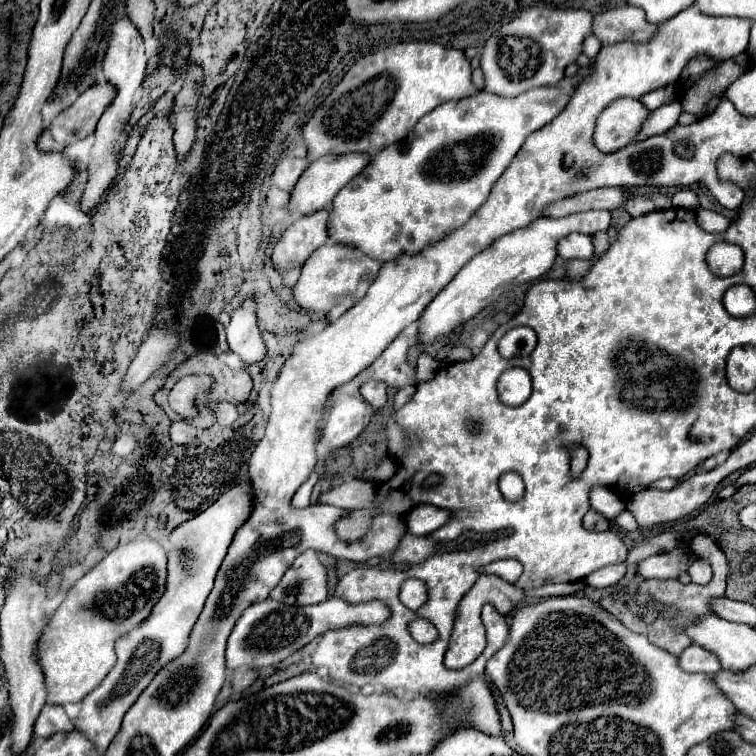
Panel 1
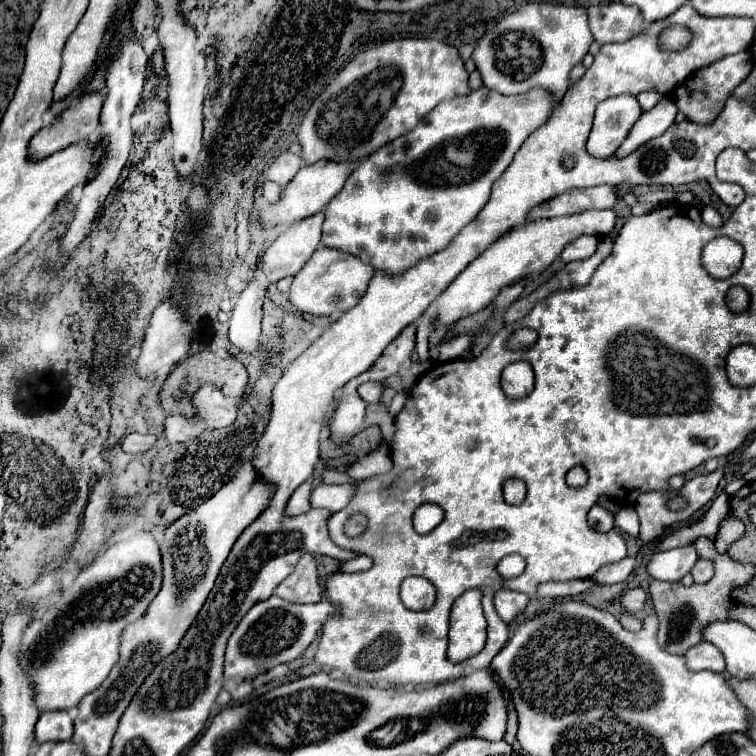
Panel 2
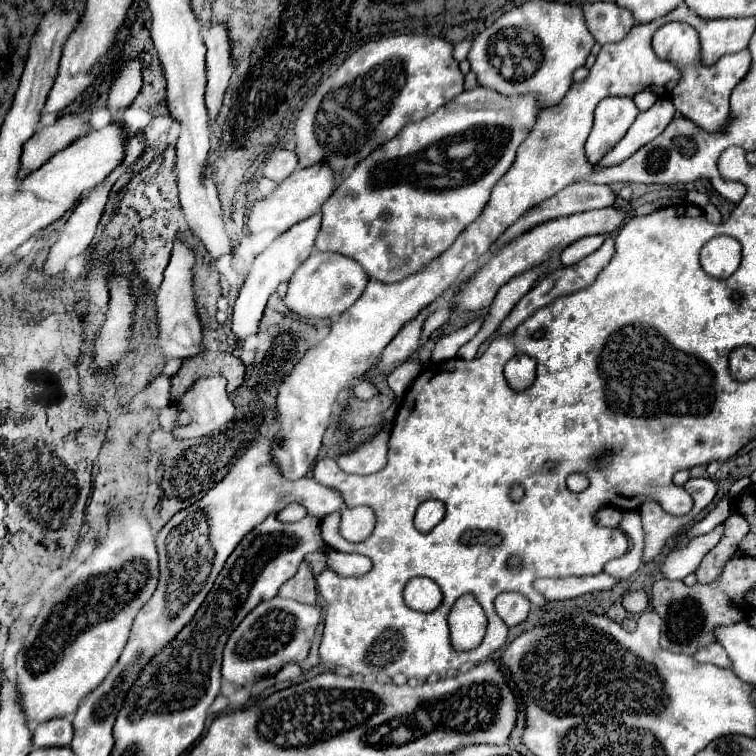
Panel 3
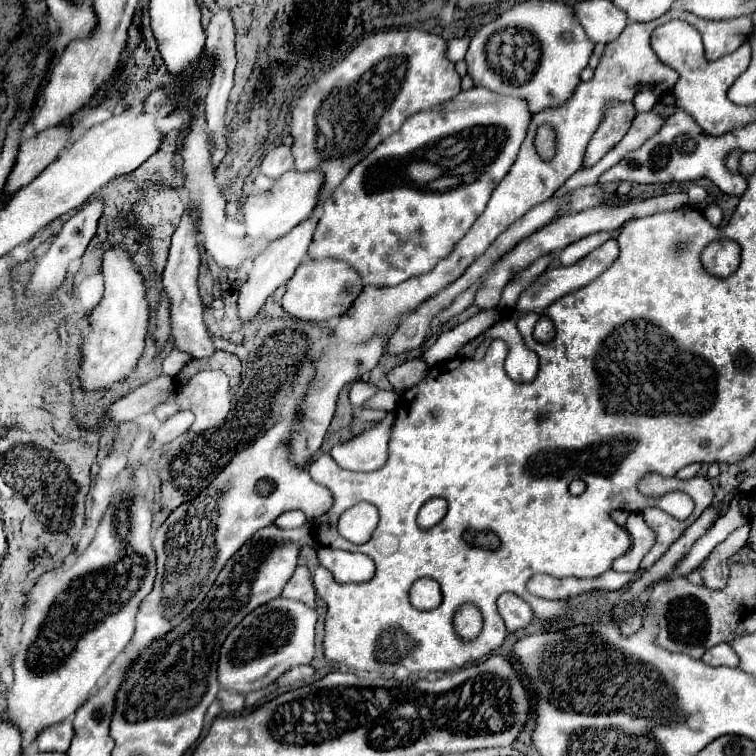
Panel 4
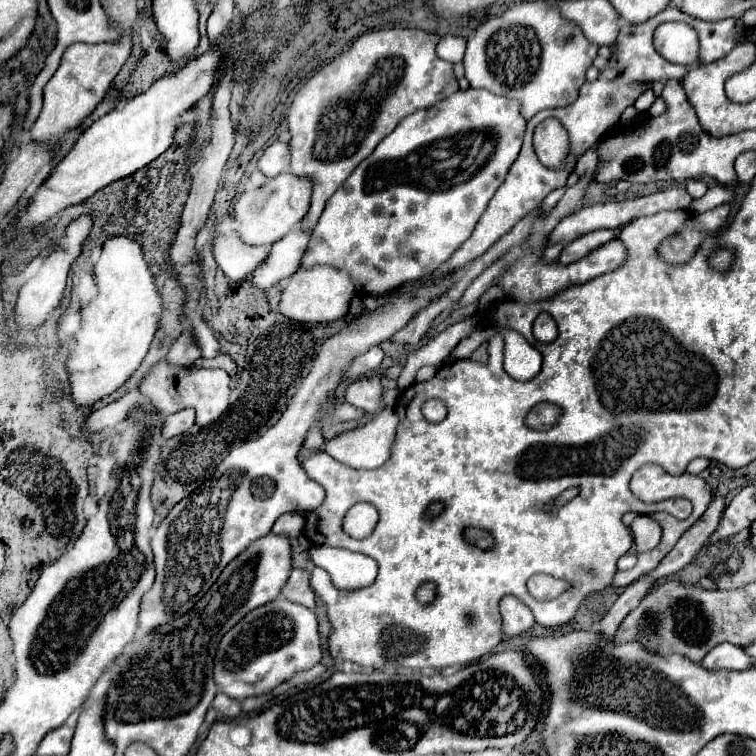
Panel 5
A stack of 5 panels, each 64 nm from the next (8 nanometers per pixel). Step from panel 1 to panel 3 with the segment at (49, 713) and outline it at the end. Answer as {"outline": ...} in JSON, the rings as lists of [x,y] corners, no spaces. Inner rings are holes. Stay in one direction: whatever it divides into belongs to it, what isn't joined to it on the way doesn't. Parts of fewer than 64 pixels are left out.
{"outline":[[[68,718],[48,720],[38,724],[34,730],[32,744],[36,748],[52,748],[52,746],[68,746],[72,742],[72,724]]]}

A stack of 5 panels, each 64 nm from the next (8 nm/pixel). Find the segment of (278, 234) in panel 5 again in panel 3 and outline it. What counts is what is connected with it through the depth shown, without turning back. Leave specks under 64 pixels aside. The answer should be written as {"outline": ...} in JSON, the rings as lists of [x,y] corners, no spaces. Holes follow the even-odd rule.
{"outline":[[[316,164],[310,168],[298,168],[296,172],[292,172],[292,176],[288,176],[288,180],[282,180],[270,196],[252,204],[252,210],[248,212],[248,232],[252,234],[258,234],[262,230],[276,230],[278,234],[286,232],[300,220],[306,220],[312,214],[316,214],[328,200],[328,196],[334,192],[334,188],[336,180],[328,166]]]}

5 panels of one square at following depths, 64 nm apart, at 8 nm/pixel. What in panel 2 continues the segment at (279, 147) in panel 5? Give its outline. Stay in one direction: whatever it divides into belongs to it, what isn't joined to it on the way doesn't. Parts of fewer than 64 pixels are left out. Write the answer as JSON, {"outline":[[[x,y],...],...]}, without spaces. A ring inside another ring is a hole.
{"outline":[[[282,152],[270,166],[268,166],[268,172],[266,172],[266,178],[284,186],[288,184],[294,174],[304,166],[302,158],[298,154],[290,154],[290,152]]]}

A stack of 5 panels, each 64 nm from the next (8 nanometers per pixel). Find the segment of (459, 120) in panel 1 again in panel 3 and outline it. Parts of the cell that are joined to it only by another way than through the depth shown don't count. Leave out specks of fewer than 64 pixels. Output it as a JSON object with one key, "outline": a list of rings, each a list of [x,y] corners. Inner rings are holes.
{"outline":[[[476,86],[474,90],[466,90],[460,96],[456,96],[452,102],[440,106],[436,112],[432,112],[432,116],[426,116],[424,120],[410,122],[408,126],[404,126],[400,130],[400,134],[396,134],[392,140],[384,142],[380,148],[376,148],[376,152],[372,152],[368,158],[364,158],[352,170],[352,174],[342,180],[342,186],[338,186],[336,192],[332,192],[330,200],[324,202],[324,208],[322,208],[322,226],[320,226],[320,232],[316,236],[314,252],[336,252],[336,254],[342,254],[342,256],[350,256],[352,260],[356,260],[366,270],[366,274],[368,274],[370,280],[378,280],[378,282],[400,282],[400,280],[404,280],[410,274],[422,272],[424,266],[428,266],[436,256],[440,256],[442,252],[446,252],[454,244],[454,240],[458,238],[458,234],[480,216],[480,212],[484,210],[484,206],[486,206],[486,202],[490,198],[490,192],[492,192],[494,184],[508,172],[508,168],[514,162],[514,156],[516,156],[516,150],[518,150],[520,142],[532,130],[536,114],[538,114],[538,106],[536,106],[536,96],[532,96],[532,94],[502,96],[502,94],[498,94],[498,92],[490,90],[490,88]],[[426,166],[434,168],[432,174],[428,174],[424,170]]]}

